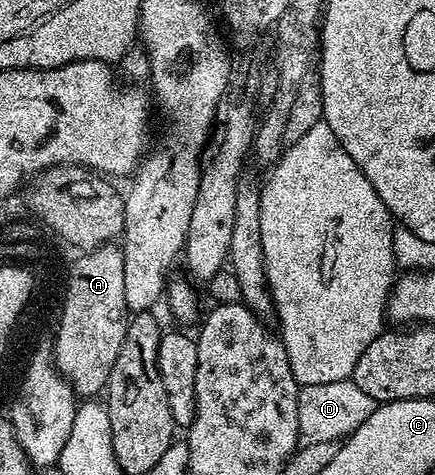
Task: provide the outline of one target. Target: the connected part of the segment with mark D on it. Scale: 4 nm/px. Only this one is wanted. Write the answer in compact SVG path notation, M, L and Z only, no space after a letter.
M353 378L341 379L340 381L324 381L323 383L307 383L299 386L298 389L298 445L299 447L307 447L308 445L321 445L324 441L332 441L338 443L345 440L356 429L360 429L360 425L364 425L364 421L368 421L368 417L372 417L376 404L372 397L368 397L368 393L364 393L364 389L360 389L360 385L356 385Z

